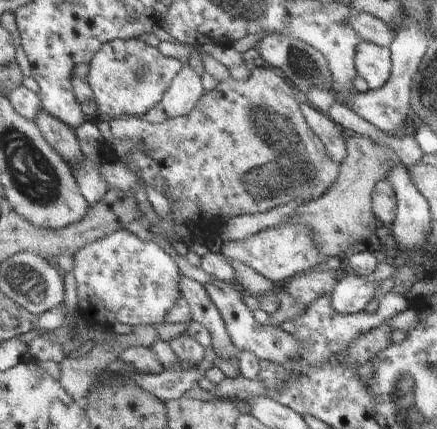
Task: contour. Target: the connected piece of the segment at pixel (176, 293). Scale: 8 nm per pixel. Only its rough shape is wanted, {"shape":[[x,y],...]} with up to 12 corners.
{"shape":[[122,228],[80,249],[88,326],[164,325],[182,274]]}

